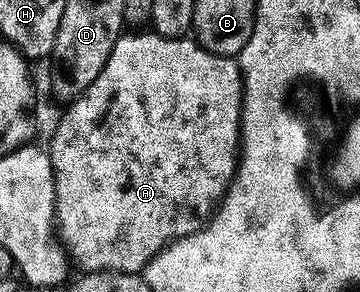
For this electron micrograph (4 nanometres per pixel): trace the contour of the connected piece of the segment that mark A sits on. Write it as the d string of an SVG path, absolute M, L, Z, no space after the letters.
M137 30L134 36L117 37L111 54L105 60L103 70L68 105L61 116L53 137L47 143L47 151L53 167L55 196L53 219L55 232L74 265L82 264L85 272L140 273L157 252L174 238L196 232L212 217L235 171L239 156L239 127L241 125L241 66L232 56L220 56L208 52L193 38L159 36L152 30Z

